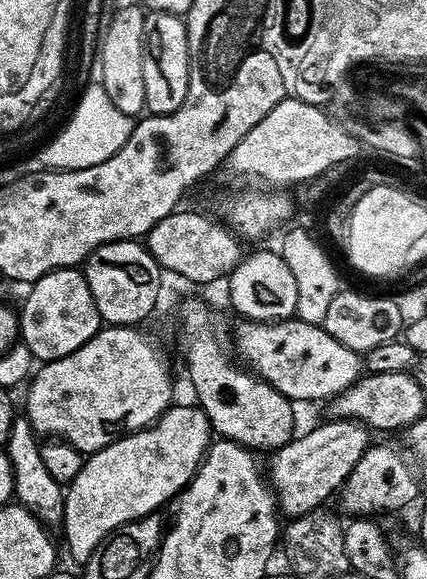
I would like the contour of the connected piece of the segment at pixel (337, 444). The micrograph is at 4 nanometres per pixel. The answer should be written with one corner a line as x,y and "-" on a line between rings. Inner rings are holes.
355,420
326,423
304,437
293,439
271,456
268,479
277,495
279,510
287,518
297,519
321,510
325,502
343,488
350,473
372,446
372,433
365,424

